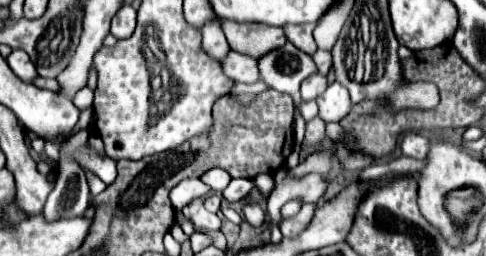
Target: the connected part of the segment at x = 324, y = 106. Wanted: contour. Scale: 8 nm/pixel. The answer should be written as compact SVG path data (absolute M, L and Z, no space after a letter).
M332 82L326 92L318 96L318 108L324 122L340 122L340 118L344 118L352 108L348 90L344 90L340 82Z

